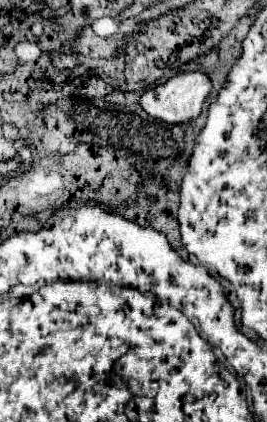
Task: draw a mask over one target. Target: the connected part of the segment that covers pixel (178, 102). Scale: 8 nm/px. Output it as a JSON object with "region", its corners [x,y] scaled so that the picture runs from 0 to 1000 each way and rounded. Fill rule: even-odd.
{"region":[[[682,173],[644,182],[622,201],[547,216],[524,230],[532,258],[637,296],[712,291],[749,263],[757,244],[794,216],[794,192],[772,173]]]}

